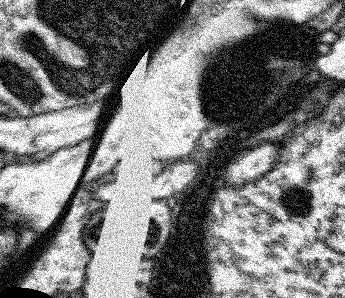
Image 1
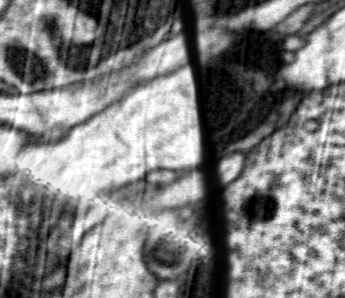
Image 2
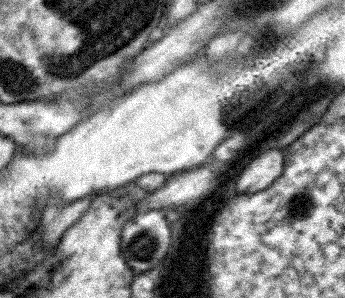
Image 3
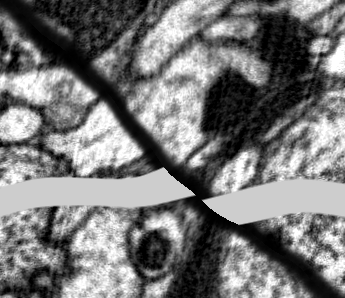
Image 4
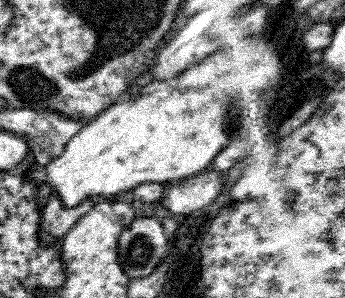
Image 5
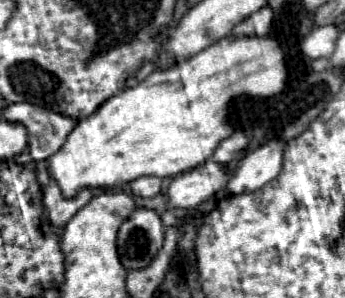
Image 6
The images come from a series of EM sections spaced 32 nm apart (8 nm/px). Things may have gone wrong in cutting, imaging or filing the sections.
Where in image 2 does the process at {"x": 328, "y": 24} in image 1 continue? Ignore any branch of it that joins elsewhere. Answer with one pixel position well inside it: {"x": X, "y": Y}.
{"x": 292, "y": 25}

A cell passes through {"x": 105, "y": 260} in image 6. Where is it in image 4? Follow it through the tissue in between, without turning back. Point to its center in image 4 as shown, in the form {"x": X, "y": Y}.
{"x": 102, "y": 285}

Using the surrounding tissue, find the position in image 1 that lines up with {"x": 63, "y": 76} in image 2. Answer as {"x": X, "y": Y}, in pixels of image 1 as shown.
{"x": 62, "y": 101}

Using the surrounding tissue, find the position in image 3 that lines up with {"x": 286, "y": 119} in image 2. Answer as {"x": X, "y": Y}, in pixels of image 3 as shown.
{"x": 318, "y": 118}

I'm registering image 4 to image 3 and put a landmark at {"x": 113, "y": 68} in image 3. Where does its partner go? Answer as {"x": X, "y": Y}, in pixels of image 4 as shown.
{"x": 108, "y": 67}

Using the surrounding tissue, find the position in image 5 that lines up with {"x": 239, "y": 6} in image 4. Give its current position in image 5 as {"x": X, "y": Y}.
{"x": 243, "y": 7}

